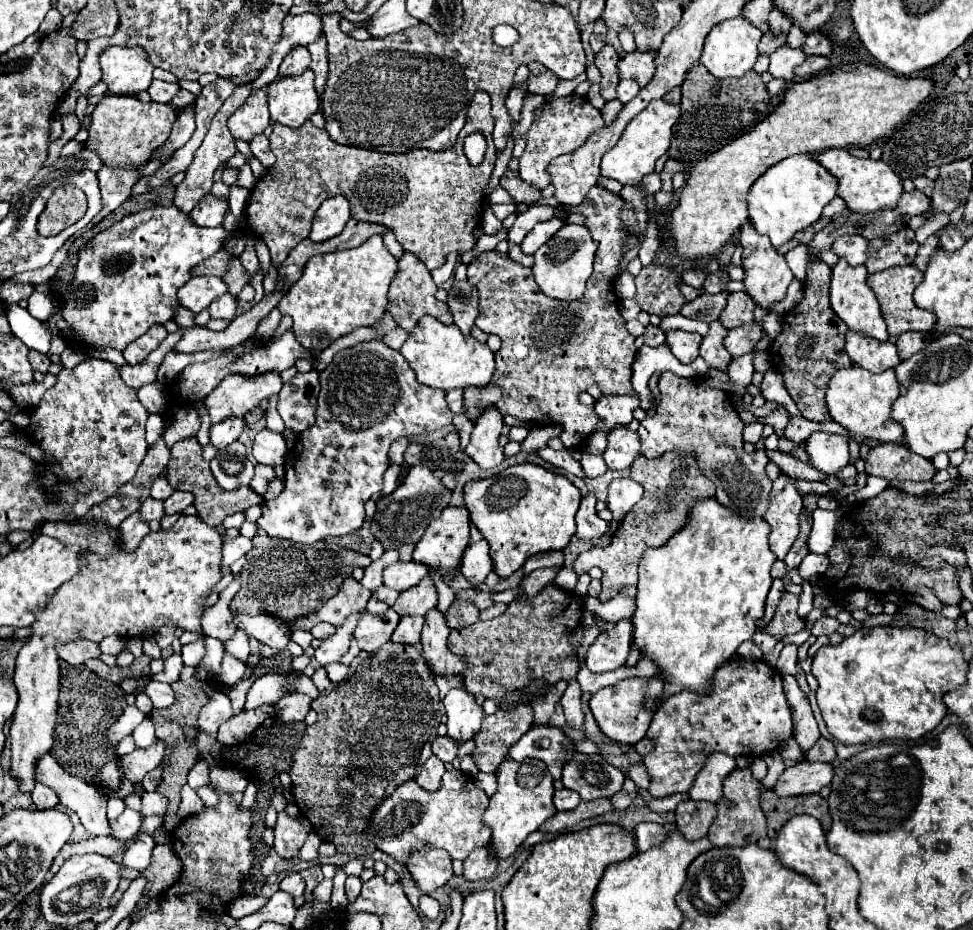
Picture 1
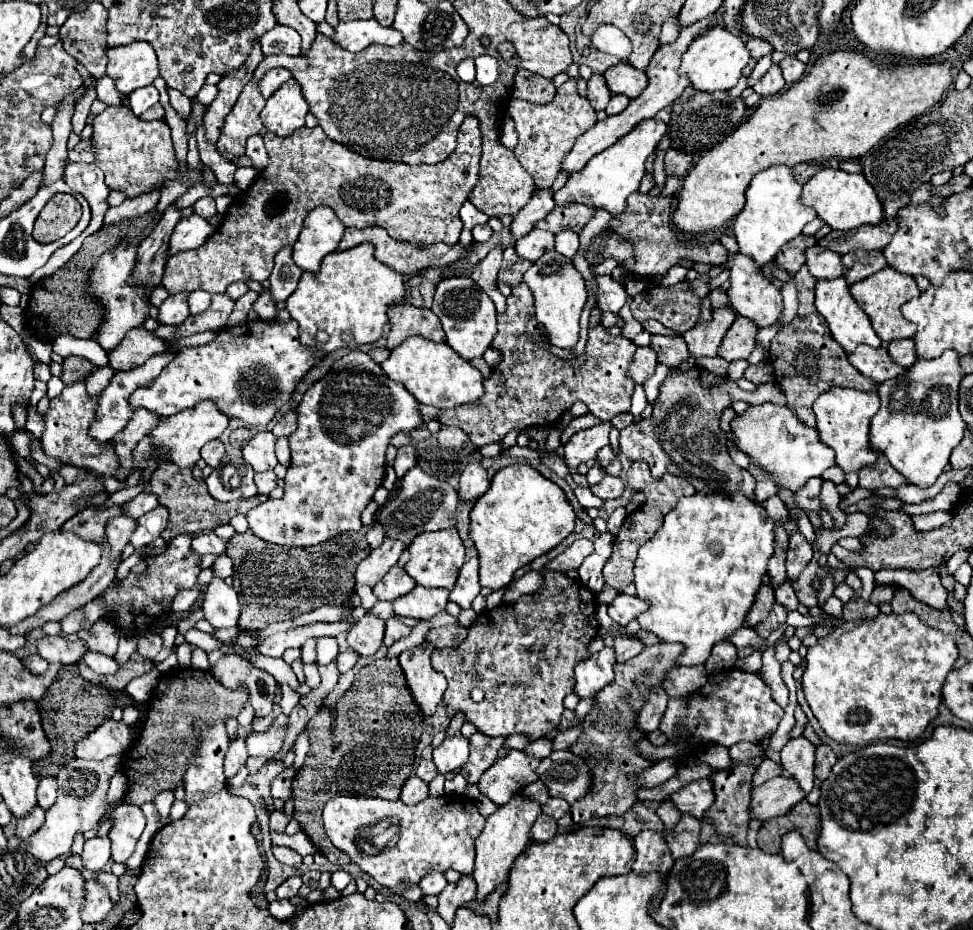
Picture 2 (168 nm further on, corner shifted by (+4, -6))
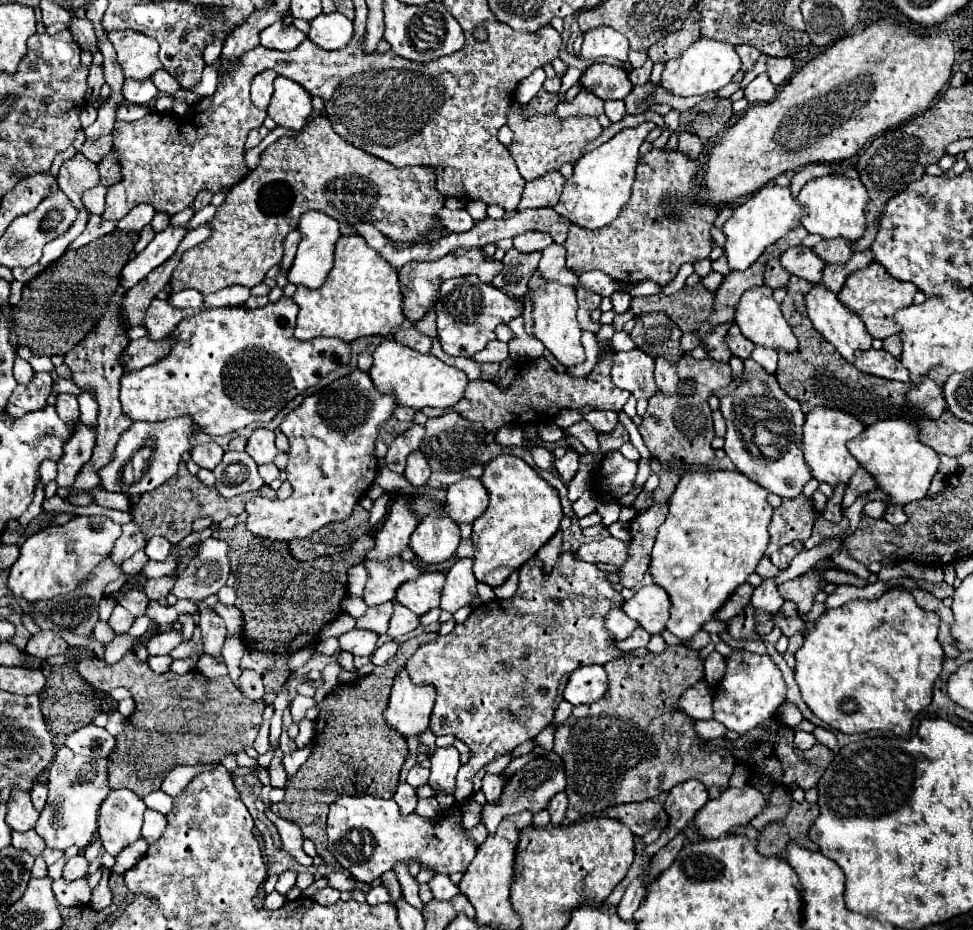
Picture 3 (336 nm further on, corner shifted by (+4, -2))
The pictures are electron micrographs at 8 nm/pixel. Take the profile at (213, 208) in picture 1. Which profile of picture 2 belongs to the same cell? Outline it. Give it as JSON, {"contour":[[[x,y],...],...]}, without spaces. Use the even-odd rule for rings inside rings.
{"contour":[[[190,215],[186,219],[180,219],[168,243],[168,257],[186,249],[198,249],[212,233],[214,227],[200,215]]]}

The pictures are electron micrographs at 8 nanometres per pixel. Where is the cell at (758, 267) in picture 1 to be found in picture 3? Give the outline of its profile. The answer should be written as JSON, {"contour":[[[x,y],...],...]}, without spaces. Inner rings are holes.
{"contour":[[[766,285],[742,293],[736,305],[736,323],[744,337],[754,345],[788,351],[794,351],[798,345],[790,323],[784,319],[780,305],[772,297],[772,289]]]}

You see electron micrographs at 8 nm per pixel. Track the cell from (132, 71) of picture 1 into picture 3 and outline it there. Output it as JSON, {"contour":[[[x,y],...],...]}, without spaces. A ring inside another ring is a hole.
{"contour":[[[132,29],[108,33],[110,43],[118,53],[118,65],[126,79],[150,79],[152,73],[162,69],[158,59],[158,45],[148,35],[140,35]]]}

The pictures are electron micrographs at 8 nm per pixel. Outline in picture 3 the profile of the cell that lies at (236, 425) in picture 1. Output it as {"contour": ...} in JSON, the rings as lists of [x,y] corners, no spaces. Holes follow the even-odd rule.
{"contour":[[[208,441],[192,449],[192,461],[202,469],[214,469],[222,461],[222,455],[224,449],[216,441]]]}

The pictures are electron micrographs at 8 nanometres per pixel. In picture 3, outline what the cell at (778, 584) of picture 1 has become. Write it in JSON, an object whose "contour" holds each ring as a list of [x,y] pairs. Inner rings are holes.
{"contour":[[[750,583],[740,585],[740,589],[736,589],[736,593],[728,599],[728,605],[724,605],[724,609],[720,609],[720,613],[716,613],[716,619],[718,621],[734,619],[740,611],[744,611],[750,605],[752,591],[754,591],[754,587]]]}

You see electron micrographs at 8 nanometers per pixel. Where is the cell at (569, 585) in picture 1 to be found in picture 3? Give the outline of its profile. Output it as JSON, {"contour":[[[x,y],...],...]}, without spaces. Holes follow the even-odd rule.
{"contour":[[[514,571],[502,585],[494,587],[494,593],[498,599],[510,599],[518,589],[518,571]]]}

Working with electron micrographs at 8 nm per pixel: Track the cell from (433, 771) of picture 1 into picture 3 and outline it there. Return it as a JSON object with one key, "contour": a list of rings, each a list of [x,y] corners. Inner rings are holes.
{"contour":[[[402,781],[402,783],[398,785],[396,793],[394,793],[394,801],[398,803],[398,807],[400,807],[400,811],[402,811],[404,815],[412,813],[412,811],[416,809],[416,805],[418,805],[416,789],[414,789],[412,785],[408,785],[406,781]]]}

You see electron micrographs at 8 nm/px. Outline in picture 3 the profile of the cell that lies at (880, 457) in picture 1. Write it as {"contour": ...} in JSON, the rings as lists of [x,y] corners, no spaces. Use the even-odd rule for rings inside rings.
{"contour":[[[860,467],[860,469],[850,477],[850,481],[848,481],[842,507],[844,507],[844,509],[850,507],[850,505],[856,501],[856,497],[858,497],[860,493],[872,491],[872,489],[876,489],[876,479],[874,479],[864,467]]]}

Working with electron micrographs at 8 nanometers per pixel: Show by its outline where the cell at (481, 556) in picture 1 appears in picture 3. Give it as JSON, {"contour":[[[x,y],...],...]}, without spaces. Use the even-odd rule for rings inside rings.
{"contour":[[[458,559],[446,575],[440,609],[454,613],[460,607],[472,605],[474,597],[476,597],[476,577],[472,573],[472,559]]]}

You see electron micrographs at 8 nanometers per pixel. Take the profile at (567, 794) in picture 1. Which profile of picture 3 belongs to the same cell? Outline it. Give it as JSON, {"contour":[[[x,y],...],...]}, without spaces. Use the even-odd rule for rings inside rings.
{"contour":[[[558,793],[556,797],[550,799],[548,803],[548,813],[552,817],[552,825],[560,825],[562,819],[564,819],[564,813],[566,813],[566,807],[568,807],[568,799],[566,799],[566,793]]]}

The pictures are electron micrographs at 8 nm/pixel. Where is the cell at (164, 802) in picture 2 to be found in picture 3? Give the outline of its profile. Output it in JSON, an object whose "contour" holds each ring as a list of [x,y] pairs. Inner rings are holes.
{"contour":[[[216,763],[200,765],[200,767],[180,765],[180,767],[172,769],[172,771],[168,773],[168,777],[164,777],[164,781],[162,781],[162,791],[168,793],[168,795],[172,795],[172,797],[180,795],[180,793],[186,789],[188,781],[192,781],[192,777],[194,777],[196,773],[200,773],[200,769],[212,769],[212,765],[216,765]]]}

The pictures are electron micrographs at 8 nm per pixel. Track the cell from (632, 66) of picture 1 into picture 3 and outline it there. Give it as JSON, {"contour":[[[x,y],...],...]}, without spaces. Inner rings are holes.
{"contour":[[[594,63],[582,77],[582,87],[600,99],[626,99],[634,89],[628,71],[608,63]]]}

